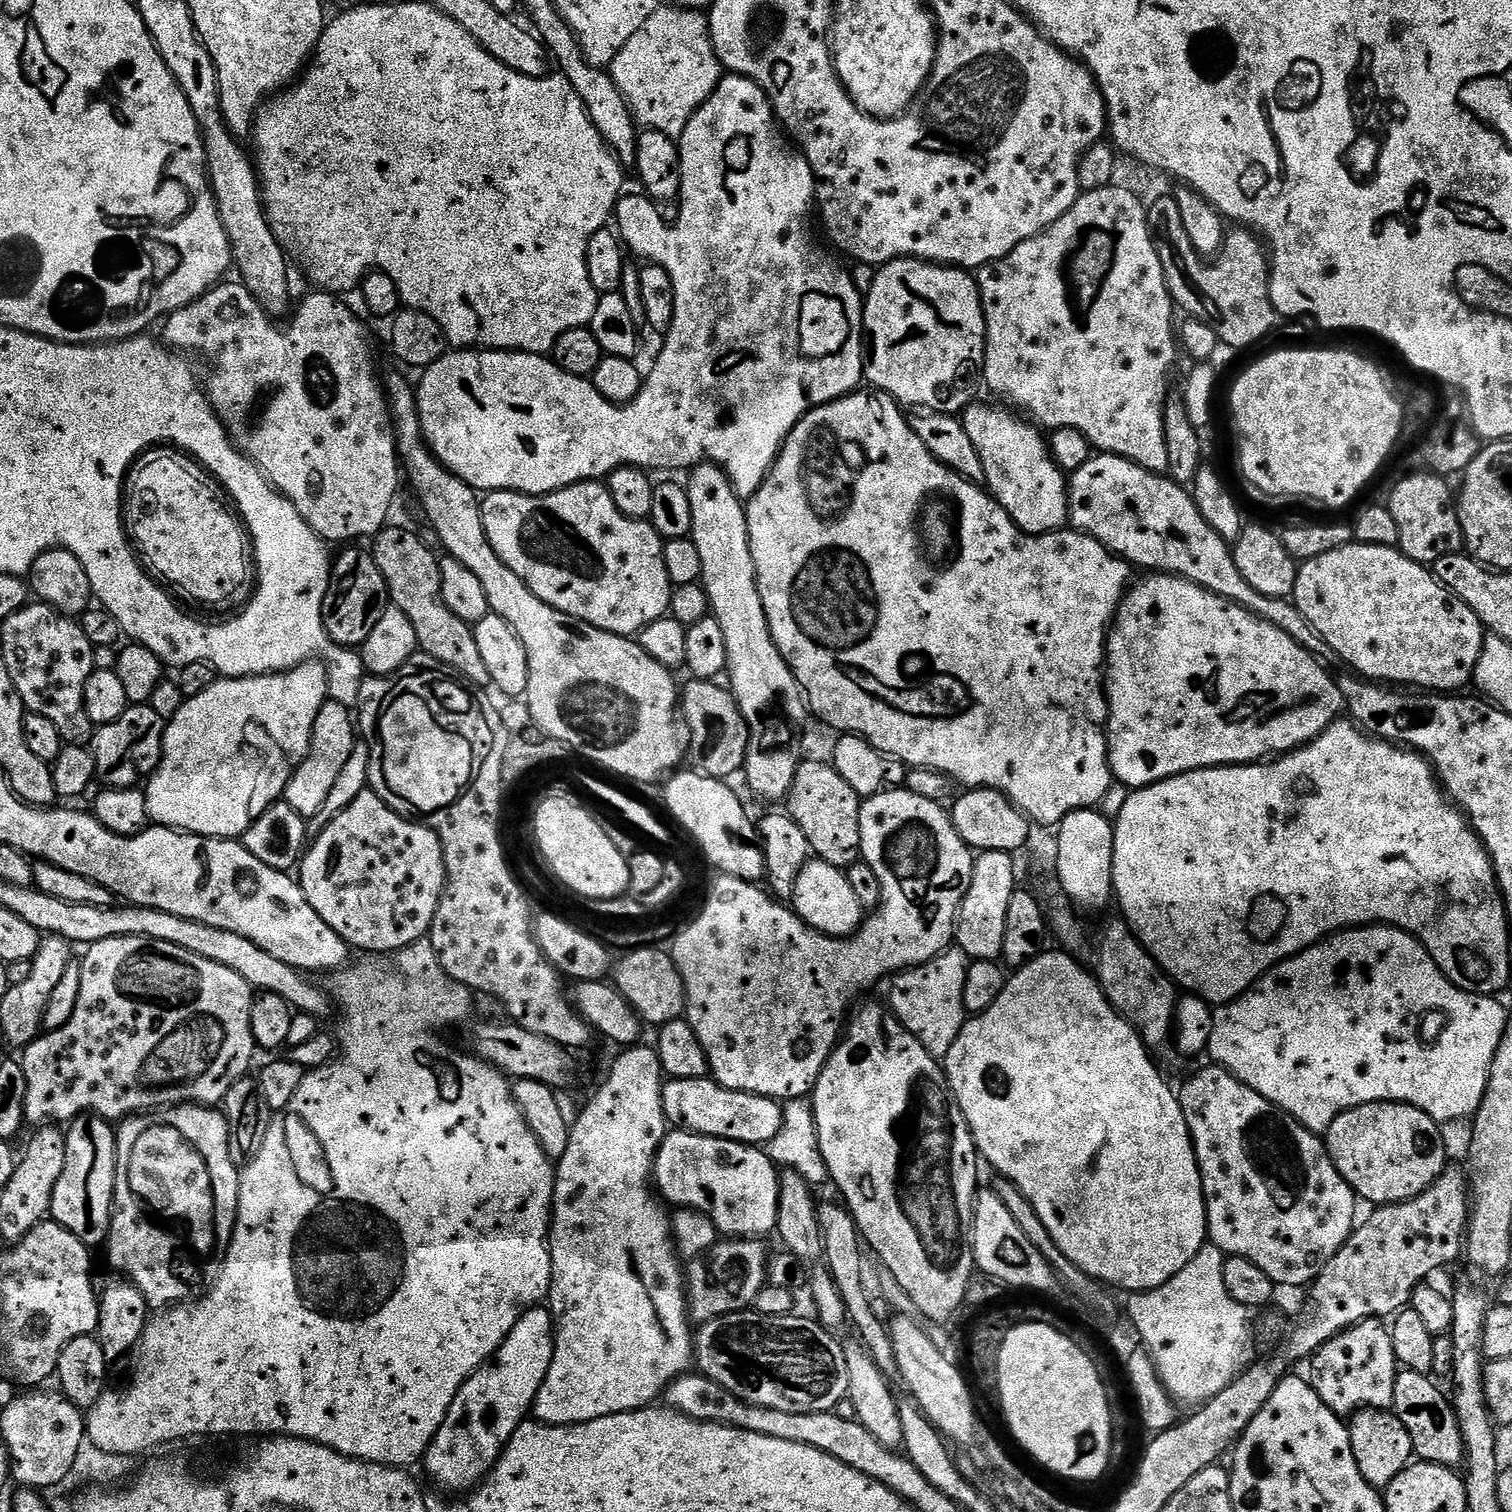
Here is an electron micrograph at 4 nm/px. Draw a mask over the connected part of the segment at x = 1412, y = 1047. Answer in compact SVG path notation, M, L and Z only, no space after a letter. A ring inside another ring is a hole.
M1383 924L1361 926L1337 932L1304 952L1291 956L1289 960L1284 960L1269 972L1265 972L1251 989L1242 993L1238 999L1232 1000L1229 1004L1219 1005L1212 1014L1210 1042L1206 1052L1216 1059L1213 1061L1219 1067L1233 1072L1243 1084L1250 1086L1250 1090L1262 1094L1262 1098L1266 1098L1271 1104L1276 1104L1283 1112L1289 1112L1299 1124L1317 1134L1327 1133L1334 1118L1338 1118L1346 1110L1374 1102L1409 1104L1422 1110L1430 1119L1437 1122L1464 1119L1467 1121L1475 1117L1478 1106L1486 1094L1490 1066L1494 1062L1498 1042L1502 1042L1502 1034L1510 1018L1510 1012L1507 1012L1498 1001L1496 996L1480 996L1476 992L1464 992L1457 984L1451 984L1447 974L1437 966L1428 949L1409 932ZM1424 1012L1444 1012L1445 1018L1448 1019L1444 1024L1444 1033L1433 1044L1424 1045L1420 1041L1420 1019L1423 1018Z

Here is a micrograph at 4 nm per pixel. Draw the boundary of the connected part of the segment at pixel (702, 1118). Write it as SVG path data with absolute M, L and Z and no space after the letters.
M711 1078L669 1079L662 1090L662 1106L665 1121L677 1129L753 1146L767 1146L782 1128L784 1117L781 1101L730 1090Z

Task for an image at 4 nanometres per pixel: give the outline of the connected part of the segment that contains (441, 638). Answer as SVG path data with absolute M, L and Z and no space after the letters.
M385 526L381 532L377 532L370 545L372 557L378 562L378 570L382 570L382 578L386 578L389 601L395 608L402 610L406 618L410 618L416 643L423 655L438 658L438 662L446 662L446 666L470 678L470 682L477 684L480 689L487 689L492 679L478 650L473 625L462 622L462 618L453 614L442 598L442 574L440 560L435 556L437 553L410 529L392 527Z

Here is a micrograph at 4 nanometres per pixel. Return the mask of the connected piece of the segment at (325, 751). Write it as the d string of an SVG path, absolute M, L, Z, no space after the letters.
M334 699L325 700L314 722L312 745L308 747L304 761L296 768L288 785L285 786L283 803L294 806L294 810L298 810L298 814L305 818L318 814L318 810L322 810L322 806L326 803L326 797L330 795L334 782L338 782L338 774L342 766L346 766L346 762L350 759L350 750L354 750L357 742L358 728L350 709Z

